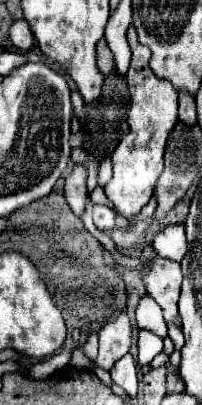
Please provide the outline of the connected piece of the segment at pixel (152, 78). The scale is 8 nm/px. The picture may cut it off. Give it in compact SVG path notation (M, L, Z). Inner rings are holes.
M133 25L127 29L127 39L133 51L131 67L125 77L129 85L129 97L131 97L129 111L127 111L129 133L119 141L117 149L111 155L113 177L105 185L105 195L123 217L137 215L141 207L145 207L149 199L153 197L153 187L163 171L165 143L169 139L169 131L173 131L177 123L177 91L173 89L171 83L167 83L165 79L159 79L151 71L149 67L151 51L149 47L137 41L137 33Z

